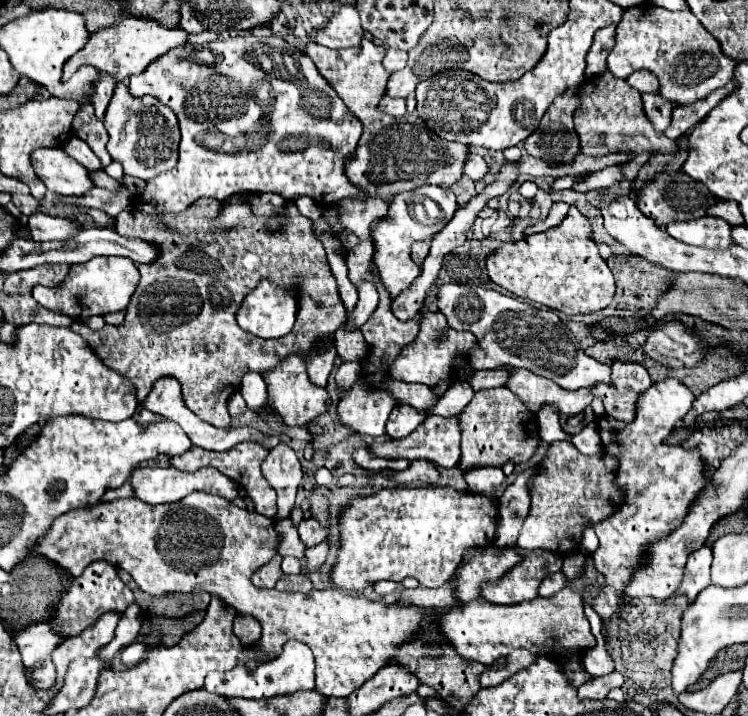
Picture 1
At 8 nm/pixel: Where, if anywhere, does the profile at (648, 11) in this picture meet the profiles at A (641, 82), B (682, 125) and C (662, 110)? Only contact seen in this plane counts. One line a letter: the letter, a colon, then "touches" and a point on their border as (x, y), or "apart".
A: touches (650, 72)
B: touches (704, 97)
C: touches (666, 98)

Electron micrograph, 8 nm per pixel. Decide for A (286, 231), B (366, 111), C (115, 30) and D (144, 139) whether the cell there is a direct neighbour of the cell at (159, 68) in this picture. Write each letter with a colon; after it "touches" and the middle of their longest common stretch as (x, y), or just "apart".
A: touches (175, 213)
B: touches (358, 139)
C: touches (157, 58)
D: touches (178, 126)

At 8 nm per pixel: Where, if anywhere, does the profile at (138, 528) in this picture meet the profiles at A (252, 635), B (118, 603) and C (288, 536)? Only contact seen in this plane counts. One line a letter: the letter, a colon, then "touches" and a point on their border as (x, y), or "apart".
A: touches (260, 634)
B: touches (96, 561)
C: touches (278, 533)

